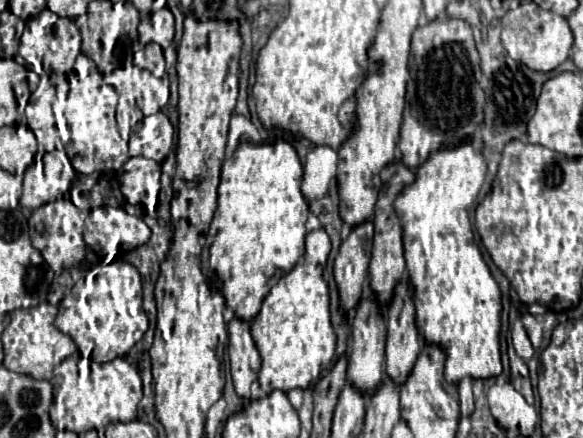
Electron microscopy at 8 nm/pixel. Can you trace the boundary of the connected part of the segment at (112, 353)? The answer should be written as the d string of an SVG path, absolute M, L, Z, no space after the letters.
M122 259L108 265L97 263L60 301L54 325L70 335L82 357L90 361L106 363L124 357L148 329L148 317L142 309L142 281L138 269Z

